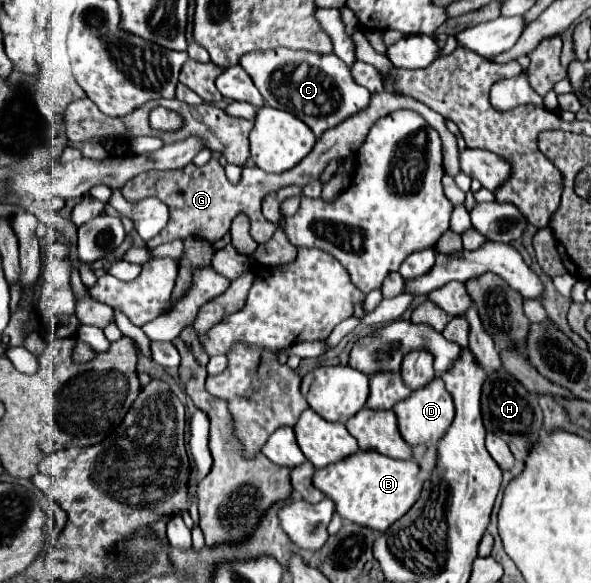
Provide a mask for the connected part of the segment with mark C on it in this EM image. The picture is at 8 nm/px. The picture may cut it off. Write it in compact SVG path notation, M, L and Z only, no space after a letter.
M278 47L272 51L250 51L244 55L244 59L240 59L238 65L250 73L268 107L296 115L312 129L316 137L352 117L356 111L362 111L372 97L366 87L354 83L350 67L334 53L316 55L312 51L292 51L288 47Z

